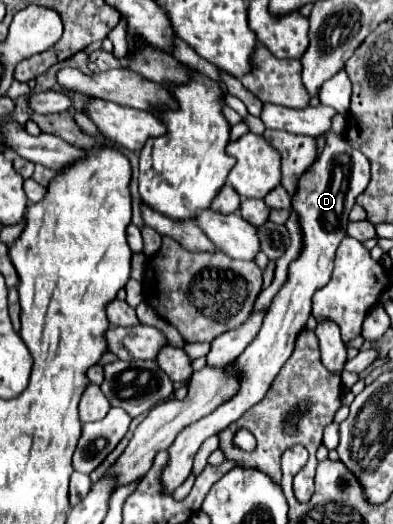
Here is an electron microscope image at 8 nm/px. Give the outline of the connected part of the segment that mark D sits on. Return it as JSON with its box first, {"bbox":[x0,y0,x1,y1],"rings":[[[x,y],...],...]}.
{"bbox":[161,132,371,494],"rings":[[[327,132],[325,136],[325,148],[319,154],[319,158],[303,172],[303,178],[299,178],[299,188],[293,196],[293,210],[299,216],[299,228],[303,232],[303,248],[299,256],[289,264],[287,280],[273,298],[269,312],[263,320],[263,328],[257,334],[257,338],[245,348],[245,352],[233,360],[233,368],[243,374],[243,386],[237,396],[233,396],[229,402],[221,404],[211,414],[203,416],[199,422],[185,428],[175,442],[169,446],[169,462],[161,472],[161,486],[163,494],[173,494],[177,486],[181,486],[187,476],[191,474],[193,458],[199,450],[199,446],[213,434],[219,434],[223,428],[239,420],[243,412],[247,412],[251,406],[255,406],[263,396],[267,394],[271,382],[283,368],[283,364],[289,360],[291,350],[295,350],[295,340],[299,332],[305,328],[309,314],[311,314],[311,298],[315,290],[323,288],[333,272],[333,260],[335,250],[343,236],[347,234],[349,224],[349,212],[355,204],[355,198],[367,188],[371,180],[369,172],[369,160],[355,148],[351,148],[345,140],[345,134]]]}

